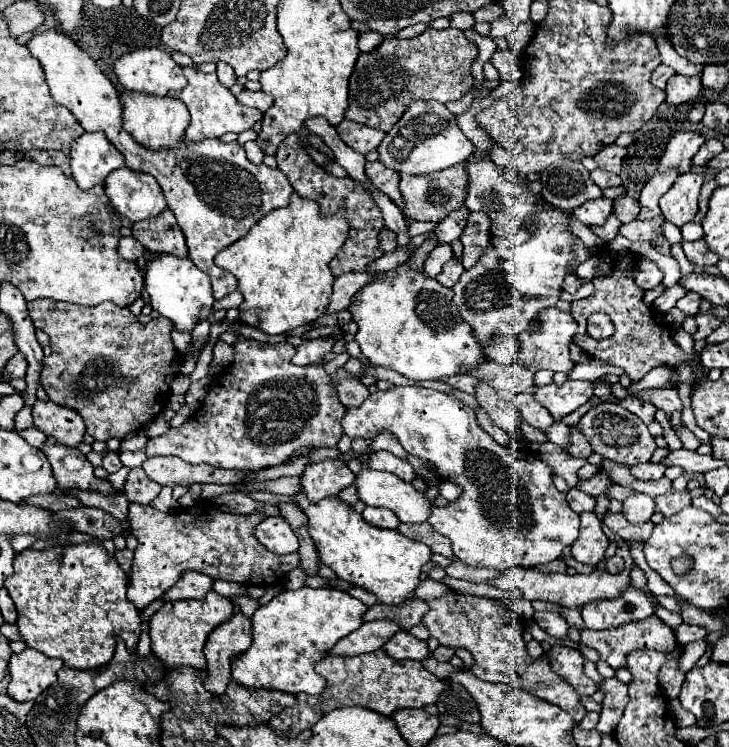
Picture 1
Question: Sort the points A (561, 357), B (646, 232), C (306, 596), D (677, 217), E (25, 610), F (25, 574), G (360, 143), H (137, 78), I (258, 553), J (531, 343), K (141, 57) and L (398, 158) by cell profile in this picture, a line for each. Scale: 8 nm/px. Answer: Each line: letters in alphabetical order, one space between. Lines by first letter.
A J
B
C
D
E F
G
H K
I
L

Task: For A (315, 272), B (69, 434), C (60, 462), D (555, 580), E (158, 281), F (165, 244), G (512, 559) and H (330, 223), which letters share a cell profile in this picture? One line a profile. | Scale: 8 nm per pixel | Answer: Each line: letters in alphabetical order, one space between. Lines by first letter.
A H
B
C
D
E
F
G

